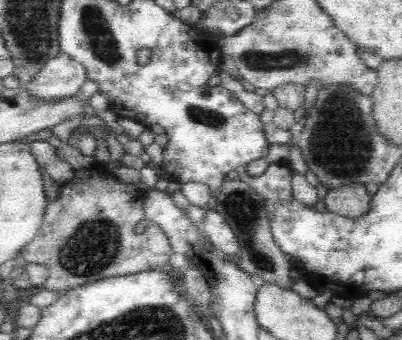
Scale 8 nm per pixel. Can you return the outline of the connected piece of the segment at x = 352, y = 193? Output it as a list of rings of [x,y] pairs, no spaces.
[[[364,185],[353,187],[339,187],[327,193],[325,204],[326,212],[338,214],[357,221],[371,211],[371,196]]]

